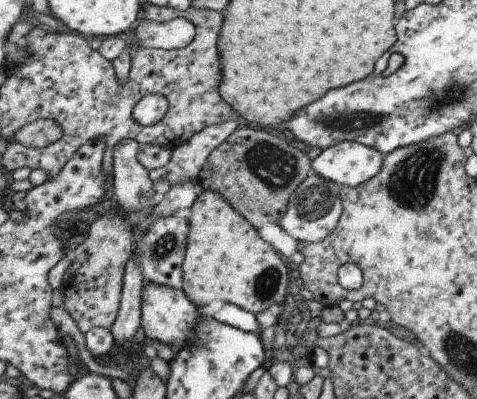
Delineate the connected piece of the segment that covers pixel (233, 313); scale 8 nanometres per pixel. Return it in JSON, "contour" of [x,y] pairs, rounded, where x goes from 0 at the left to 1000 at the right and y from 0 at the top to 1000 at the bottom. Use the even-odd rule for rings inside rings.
{"contour":[[[442,759],[430,772],[430,784],[447,789],[451,799],[468,810],[522,830],[522,835],[545,840],[556,825],[530,779],[518,779],[493,759]]]}

